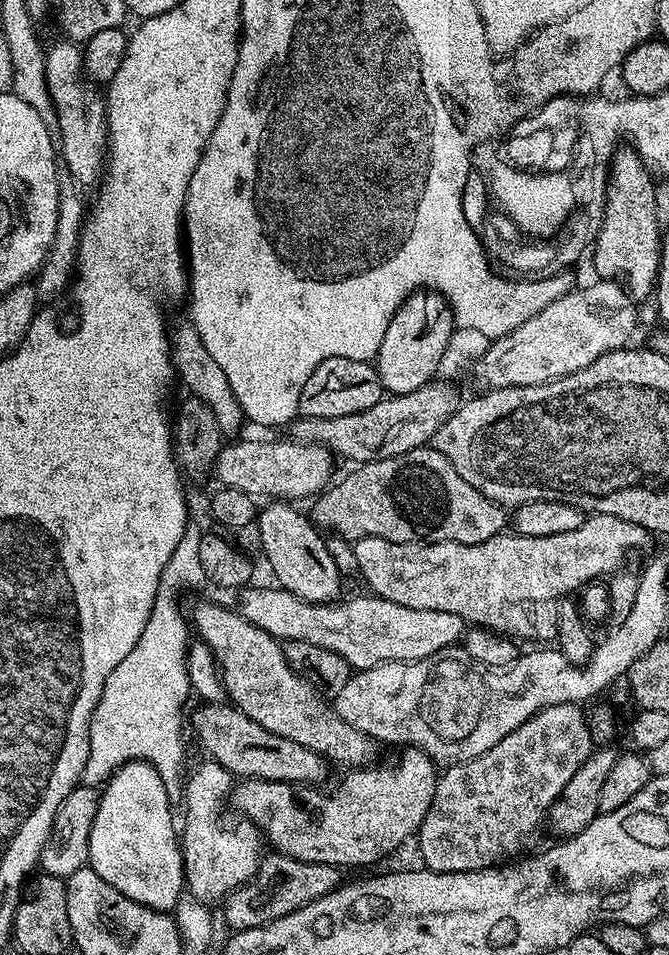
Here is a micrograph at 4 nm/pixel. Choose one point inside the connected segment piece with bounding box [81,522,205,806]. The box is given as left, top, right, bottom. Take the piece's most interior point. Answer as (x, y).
(137, 719)

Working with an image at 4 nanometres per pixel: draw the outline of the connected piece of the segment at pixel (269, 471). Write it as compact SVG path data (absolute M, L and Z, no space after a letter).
M291 438L274 442L240 440L221 447L214 476L217 476L223 487L240 489L254 498L268 496L264 498L280 502L300 502L296 500L304 500L307 496L312 498L324 491L333 479L332 460L334 461L333 453L321 444L301 444Z

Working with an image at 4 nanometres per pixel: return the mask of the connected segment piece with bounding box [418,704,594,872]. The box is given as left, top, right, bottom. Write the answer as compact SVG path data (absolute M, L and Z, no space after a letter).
M559 704L531 716L525 724L518 726L518 730L502 738L498 746L486 750L486 754L445 767L436 782L434 802L418 833L423 867L429 872L477 872L511 861L510 849L480 848L480 840L484 844L520 844L530 839L536 827L542 824L541 818L547 817L558 794L562 794L566 782L574 778L582 762L586 762L593 751L594 741L585 709L579 704Z

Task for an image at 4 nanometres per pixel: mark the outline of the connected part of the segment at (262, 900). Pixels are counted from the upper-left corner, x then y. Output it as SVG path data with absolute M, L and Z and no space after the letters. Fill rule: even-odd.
M265 855L261 859L254 882L236 889L223 901L224 920L229 924L229 929L241 932L247 928L269 924L341 887L341 869L332 864L302 862L289 856L271 855Z

